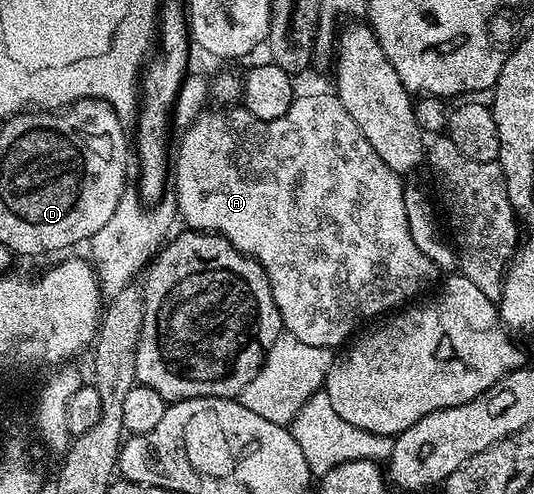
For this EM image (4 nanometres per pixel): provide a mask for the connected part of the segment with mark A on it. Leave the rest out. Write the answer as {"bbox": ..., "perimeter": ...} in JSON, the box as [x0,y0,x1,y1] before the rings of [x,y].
{"bbox":[171,92,438,350],"perimeter":[[[332,92],[294,96],[291,107],[287,107],[287,112],[279,115],[279,119],[270,121],[255,119],[255,115],[251,115],[251,111],[243,107],[209,107],[202,111],[180,136],[181,142],[178,145],[176,142],[175,160],[171,165],[171,189],[172,192],[173,189],[177,192],[177,209],[181,212],[182,219],[186,221],[184,224],[199,233],[217,233],[232,243],[238,252],[262,265],[270,281],[271,295],[275,299],[275,307],[279,309],[281,324],[286,334],[313,347],[332,350],[335,345],[344,346],[354,336],[353,328],[360,321],[365,321],[368,317],[380,318],[420,298],[424,294],[421,292],[433,280],[434,282],[438,280],[437,266],[431,263],[431,259],[427,259],[427,255],[423,255],[423,251],[419,251],[419,247],[415,247],[415,239],[411,239],[411,227],[407,227],[405,206],[406,186],[401,185],[402,178],[395,171],[391,171],[391,167],[387,167],[383,159],[379,159],[375,147],[367,143],[363,131],[359,131],[351,115],[347,115],[347,107],[343,107],[343,103]]]}

